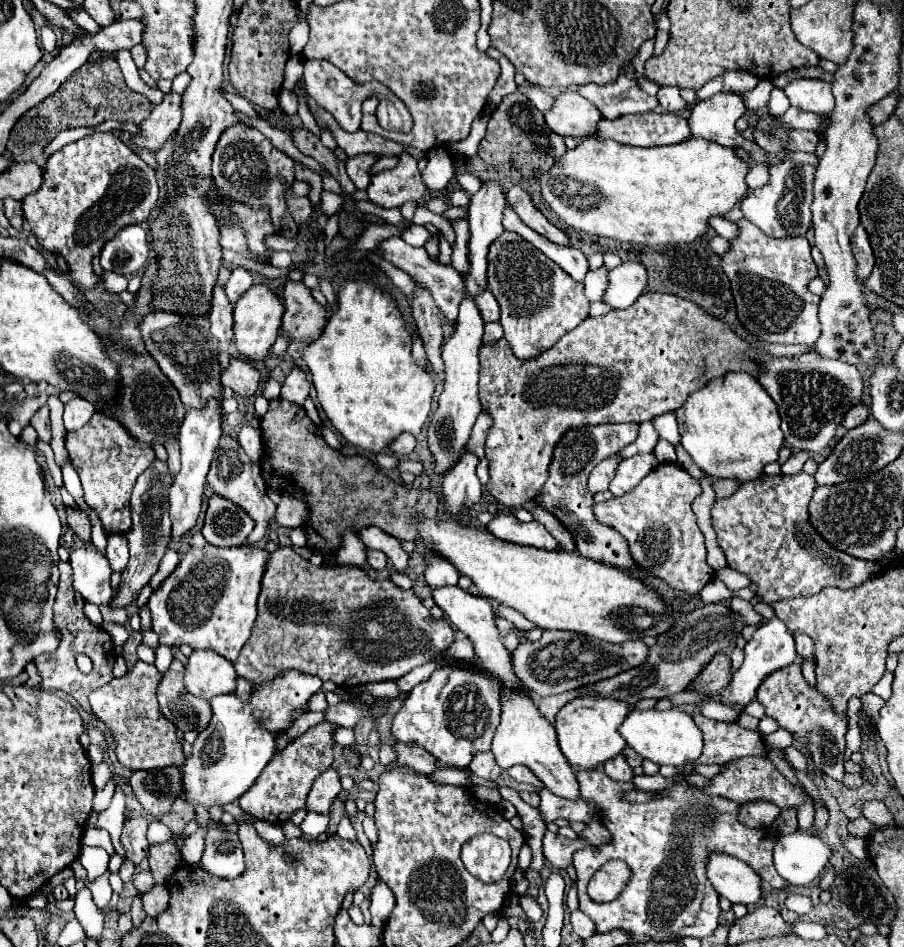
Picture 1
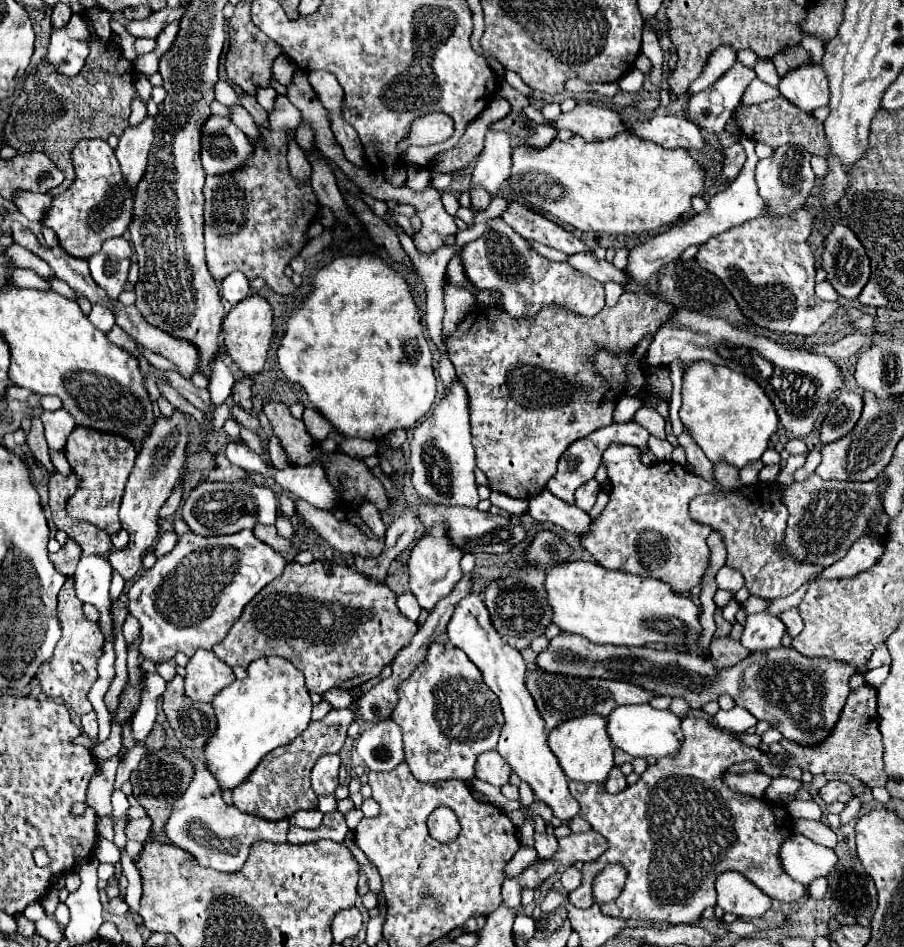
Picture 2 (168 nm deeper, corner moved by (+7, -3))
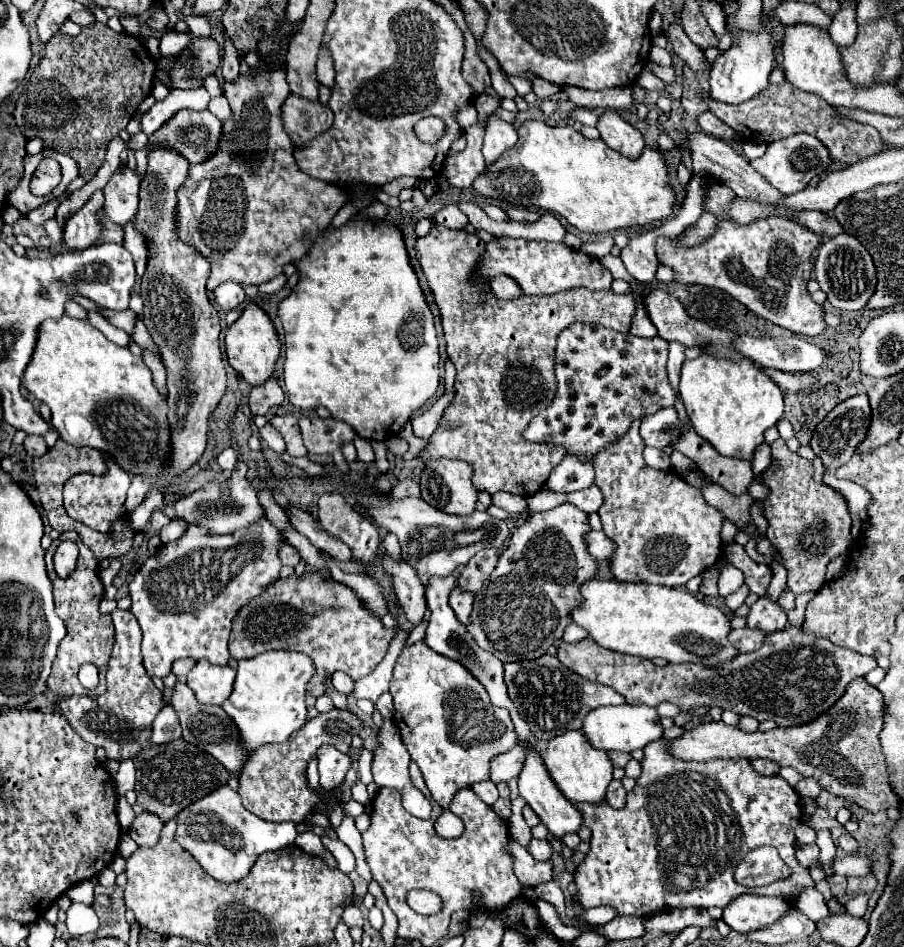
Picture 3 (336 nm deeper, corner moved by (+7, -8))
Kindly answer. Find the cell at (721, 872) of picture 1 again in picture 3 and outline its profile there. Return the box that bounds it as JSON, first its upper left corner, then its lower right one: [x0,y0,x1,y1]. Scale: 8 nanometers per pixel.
[723,895,791,931]

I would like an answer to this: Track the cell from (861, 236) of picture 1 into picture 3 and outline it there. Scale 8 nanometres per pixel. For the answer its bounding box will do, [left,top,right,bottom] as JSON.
[815,233,875,311]

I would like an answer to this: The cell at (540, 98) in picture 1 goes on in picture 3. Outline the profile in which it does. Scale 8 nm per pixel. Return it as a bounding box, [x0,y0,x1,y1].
[573,109,599,127]

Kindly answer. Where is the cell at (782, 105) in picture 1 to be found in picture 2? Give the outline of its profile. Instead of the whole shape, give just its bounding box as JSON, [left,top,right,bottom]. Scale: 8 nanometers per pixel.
[755,58,779,86]

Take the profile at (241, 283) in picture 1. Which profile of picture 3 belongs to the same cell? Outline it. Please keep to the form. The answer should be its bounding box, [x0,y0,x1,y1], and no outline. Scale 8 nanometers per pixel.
[213,283,245,311]

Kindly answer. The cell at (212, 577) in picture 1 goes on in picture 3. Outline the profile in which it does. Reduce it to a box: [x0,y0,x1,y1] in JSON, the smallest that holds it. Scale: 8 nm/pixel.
[129,517,283,677]

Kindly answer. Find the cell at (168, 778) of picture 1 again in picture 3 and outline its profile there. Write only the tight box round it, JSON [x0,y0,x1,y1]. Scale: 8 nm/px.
[135,739,229,821]

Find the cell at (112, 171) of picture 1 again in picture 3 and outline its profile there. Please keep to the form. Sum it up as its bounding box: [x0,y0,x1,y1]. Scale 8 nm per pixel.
[63,195,103,251]

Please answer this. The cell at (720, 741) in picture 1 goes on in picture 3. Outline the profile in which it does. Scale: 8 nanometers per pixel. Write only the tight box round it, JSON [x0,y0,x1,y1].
[573,739,815,919]

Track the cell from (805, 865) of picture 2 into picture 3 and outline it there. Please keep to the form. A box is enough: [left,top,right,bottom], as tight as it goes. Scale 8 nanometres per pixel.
[833,855,871,877]

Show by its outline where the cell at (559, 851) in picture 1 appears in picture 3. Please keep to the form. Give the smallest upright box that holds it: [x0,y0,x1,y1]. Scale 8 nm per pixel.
[529,839,551,861]

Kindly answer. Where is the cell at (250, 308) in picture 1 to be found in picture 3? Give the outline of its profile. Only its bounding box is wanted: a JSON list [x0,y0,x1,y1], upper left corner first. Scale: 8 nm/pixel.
[225,303,281,385]

